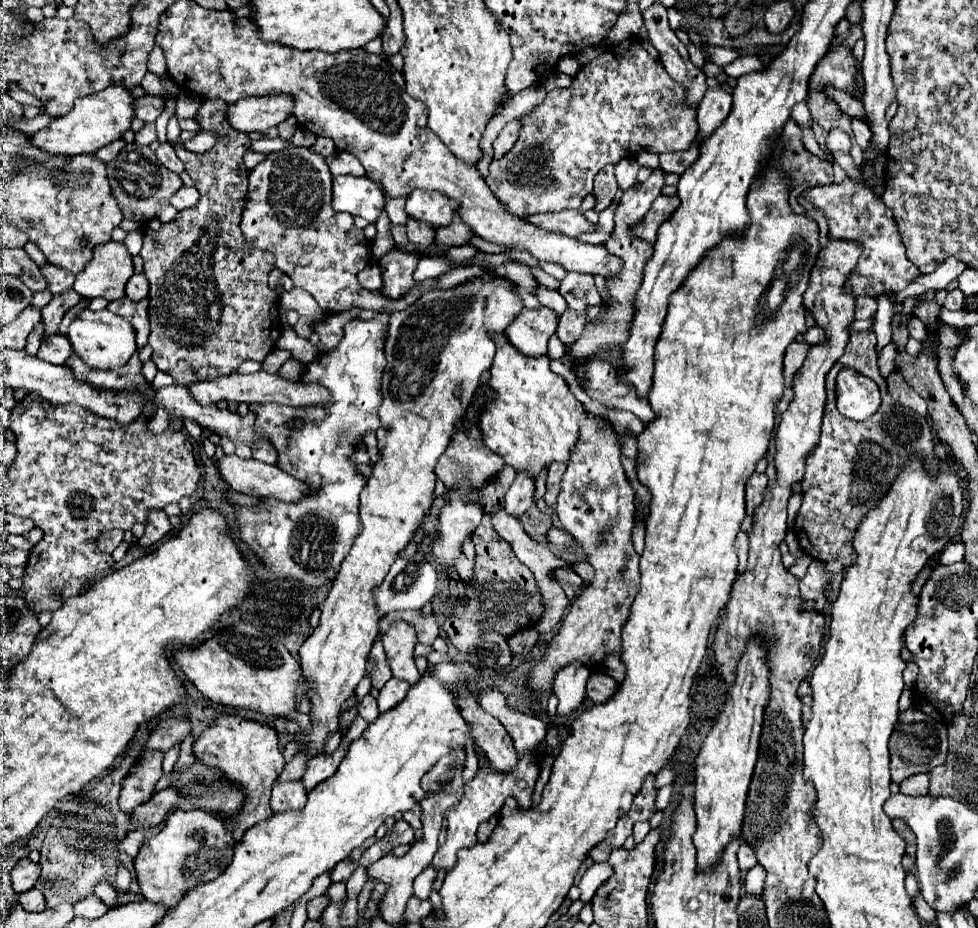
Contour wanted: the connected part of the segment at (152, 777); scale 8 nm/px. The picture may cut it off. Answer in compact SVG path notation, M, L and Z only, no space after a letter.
M142 750L132 764L128 776L122 780L120 792L120 808L130 816L134 808L154 794L154 784L162 776L162 758L164 754L158 750Z

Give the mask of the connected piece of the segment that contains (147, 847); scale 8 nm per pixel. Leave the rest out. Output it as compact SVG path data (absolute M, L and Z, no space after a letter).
M174 810L166 816L164 828L142 842L134 858L136 878L142 896L152 904L174 906L188 888L214 880L230 864L234 854L234 840L224 822L202 810Z

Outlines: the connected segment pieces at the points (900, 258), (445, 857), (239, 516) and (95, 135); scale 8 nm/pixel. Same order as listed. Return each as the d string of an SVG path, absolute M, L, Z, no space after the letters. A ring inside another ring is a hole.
M846 178L840 184L828 184L828 186L816 186L804 194L814 208L824 210L828 218L830 238L842 238L842 240L858 240L864 246L864 252L860 256L860 262L856 266L856 272L850 274L850 280L846 282L846 292L860 296L880 296L886 290L904 290L914 278L920 276L918 268L910 264L904 252L904 244L900 240L900 232L892 220L892 212L884 206L884 202L870 192L870 188L862 186L854 178Z
M530 752L530 754L524 754L524 756L518 756L518 766L510 772L498 772L494 770L490 764L488 766L480 766L476 776L466 784L466 790L464 790L464 796L460 798L460 802L448 812L448 838L446 842L438 848L432 864L440 870L440 868L446 868L450 870L454 864L456 864L456 852L460 848L470 848L476 844L476 830L478 830L478 824L480 822L486 822L488 818L500 814L504 802L508 796L514 796L518 800L518 804L526 810L532 806L532 794L534 794L534 784L540 776L540 754L538 752ZM518 780L526 780L528 784L528 790L520 790L518 788Z
M388 312L376 314L368 322L346 324L344 338L338 346L328 352L326 356L318 356L312 364L306 364L302 372L304 384L320 384L330 390L330 400L318 406L304 406L304 408L290 408L278 404L248 404L248 410L254 412L258 428L278 452L276 466L284 472L290 472L296 480L304 480L308 486L308 494L302 496L298 502L282 502L272 496L260 498L254 506L236 506L236 538L252 548L252 552L262 560L268 572L276 574L278 580L298 580L302 588L322 588L338 576L342 560L348 556L348 550L354 544L354 538L362 530L358 504L360 492L366 486L366 478L358 474L352 458L352 452L364 442L366 432L376 432L380 426L378 408L382 404L380 394L380 378L384 368L384 344L388 336Z
M106 88L102 92L96 92L94 96L86 96L86 98L78 98L74 102L74 108L60 116L54 118L44 130L36 132L30 136L30 142L44 150L46 154L52 156L78 156L78 154L92 154L98 148L118 140L122 136L122 132L126 132L130 128L132 116L134 112L130 112L130 104L134 102L134 98L128 94L126 88Z

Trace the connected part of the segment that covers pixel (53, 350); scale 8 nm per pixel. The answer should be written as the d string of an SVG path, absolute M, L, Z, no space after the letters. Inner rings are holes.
M52 334L52 336L42 338L42 344L40 344L36 358L50 362L50 364L62 364L68 360L70 354L72 354L72 348L70 348L70 342L66 340L66 336Z

